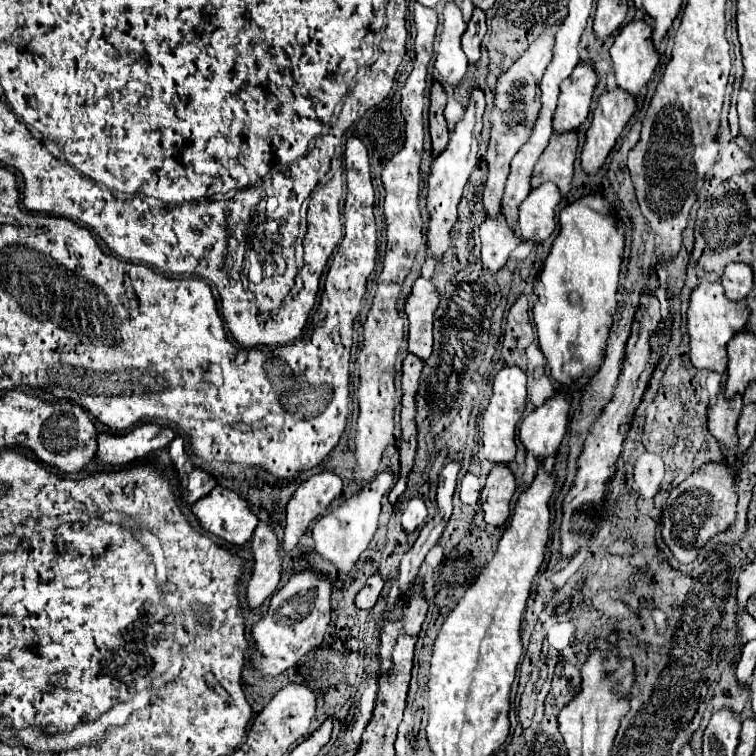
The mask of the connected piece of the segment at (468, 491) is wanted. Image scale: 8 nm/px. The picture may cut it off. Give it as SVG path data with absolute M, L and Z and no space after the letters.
M467 473L460 481L459 497L467 505L479 505L481 503L481 490L483 486L480 479Z

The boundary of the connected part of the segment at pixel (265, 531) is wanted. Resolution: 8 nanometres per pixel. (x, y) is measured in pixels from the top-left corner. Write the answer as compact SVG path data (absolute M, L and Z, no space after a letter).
M259 523L251 537L253 551L253 575L247 585L247 603L249 607L259 607L267 597L271 597L281 579L281 543L275 531L267 523Z

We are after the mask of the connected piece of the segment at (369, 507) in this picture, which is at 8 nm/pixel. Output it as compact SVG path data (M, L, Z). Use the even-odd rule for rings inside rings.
M385 467L361 491L351 495L351 499L345 499L337 509L333 509L329 515L321 517L315 523L315 527L313 527L315 549L323 559L329 559L337 567L339 573L347 573L355 565L359 555L367 549L367 545L377 529L377 521L379 521L379 513L381 513L381 497L393 485L393 481L395 481L395 477L393 477L391 467Z

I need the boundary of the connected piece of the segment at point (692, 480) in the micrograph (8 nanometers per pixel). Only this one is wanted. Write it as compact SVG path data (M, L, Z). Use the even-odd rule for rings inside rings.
M709 463L703 465L701 471L687 477L681 485L677 485L669 493L661 515L661 535L665 545L679 563L693 563L697 559L697 551L709 539L735 525L737 517L735 487L737 479L733 477L733 473L725 463Z

